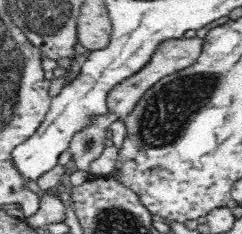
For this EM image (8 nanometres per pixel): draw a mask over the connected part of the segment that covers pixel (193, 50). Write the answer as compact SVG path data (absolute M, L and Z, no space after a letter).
M197 37L193 39L166 39L166 41L160 43L158 49L152 53L150 61L146 65L143 65L140 71L136 71L136 74L130 75L128 79L112 87L111 91L108 91L107 112L113 113L116 115L118 121L125 123L126 118L134 111L140 98L157 82L160 82L168 75L172 75L172 73L180 72L185 67L196 63L198 57L201 55L203 45L203 39Z

